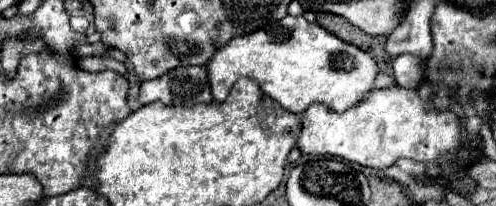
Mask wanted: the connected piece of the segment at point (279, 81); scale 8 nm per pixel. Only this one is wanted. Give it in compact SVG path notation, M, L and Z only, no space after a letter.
M285 16L279 22L259 28L257 32L229 40L227 44L223 44L215 50L213 58L209 58L207 70L209 70L209 86L211 86L211 94L213 94L215 102L223 102L229 94L229 88L239 78L245 76L245 78L255 80L265 94L269 94L275 102L279 102L283 108L287 108L289 112L295 112L295 114L305 112L307 106L311 106L315 102L325 104L327 108L335 110L335 112L345 112L347 108L357 104L369 90L373 90L373 80L379 72L377 62L367 52L363 52L361 48L357 48L353 44L339 40L337 36L333 36L331 32L321 28L319 24L307 22L303 16Z

